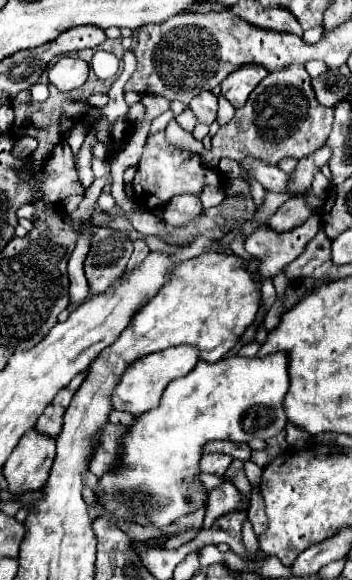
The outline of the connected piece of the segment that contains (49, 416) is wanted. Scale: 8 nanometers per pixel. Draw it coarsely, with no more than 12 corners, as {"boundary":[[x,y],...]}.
{"boundary":[[74,377],[36,421],[34,431],[58,439],[62,417],[80,379]]}

